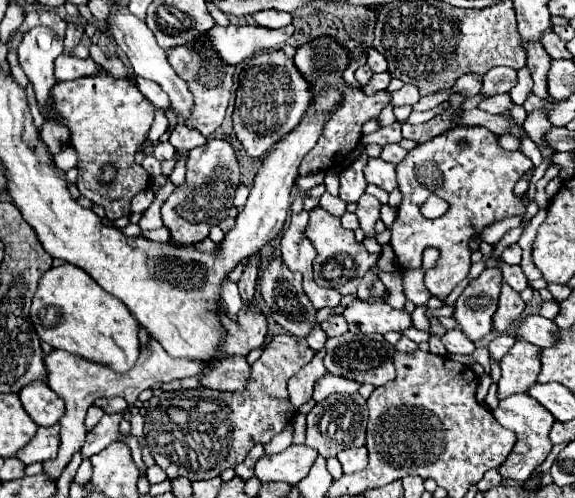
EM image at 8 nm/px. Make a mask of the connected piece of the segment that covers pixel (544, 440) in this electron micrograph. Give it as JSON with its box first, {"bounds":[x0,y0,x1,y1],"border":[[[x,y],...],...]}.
{"bounds":[493,394,555,482],"border":[[[515,394],[515,396],[509,396],[507,400],[501,400],[499,406],[493,410],[493,416],[501,426],[505,426],[517,434],[517,442],[515,442],[511,454],[497,470],[503,478],[525,482],[533,474],[533,470],[549,456],[549,452],[553,448],[553,444],[549,440],[549,430],[551,430],[551,424],[555,422],[555,418],[551,416],[551,412],[547,412],[547,408],[543,408],[537,400],[531,400],[531,396],[527,396],[527,394]]]}

